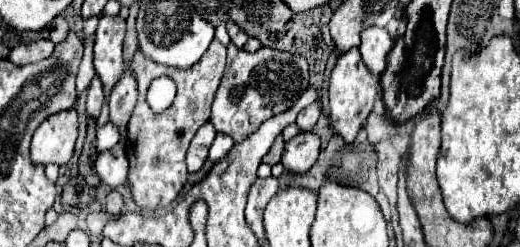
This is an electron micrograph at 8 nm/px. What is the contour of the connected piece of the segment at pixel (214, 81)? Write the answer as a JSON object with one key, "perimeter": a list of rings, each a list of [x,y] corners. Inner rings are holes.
{"perimeter":[[[213,40],[203,54],[203,58],[191,68],[183,70],[157,64],[151,58],[147,58],[141,52],[141,48],[137,48],[131,60],[131,72],[137,78],[139,100],[127,122],[127,156],[129,156],[129,178],[127,180],[129,180],[131,196],[141,210],[151,212],[157,208],[165,208],[181,194],[187,182],[187,176],[189,176],[185,154],[187,154],[189,142],[193,140],[195,132],[211,116],[211,102],[215,98],[217,86],[225,70],[225,56],[227,56],[227,48],[219,40]],[[159,76],[171,76],[175,80],[177,96],[167,110],[163,110],[161,114],[153,114],[153,110],[149,108],[145,100],[145,94],[147,94],[149,84]]]}

